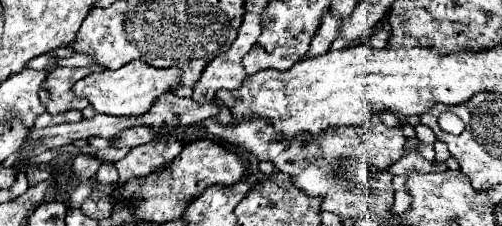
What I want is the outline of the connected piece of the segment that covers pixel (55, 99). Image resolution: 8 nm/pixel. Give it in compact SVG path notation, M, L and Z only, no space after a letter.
M86 66L83 68L58 67L46 76L46 86L42 86L42 104L50 114L58 114L70 108L84 110L90 102L86 98L74 96L72 86L88 76L90 72L100 71L102 67Z

